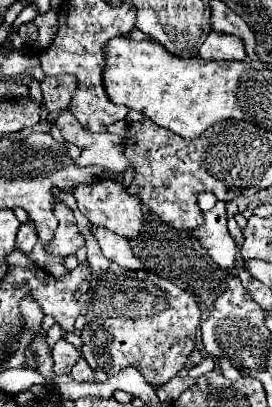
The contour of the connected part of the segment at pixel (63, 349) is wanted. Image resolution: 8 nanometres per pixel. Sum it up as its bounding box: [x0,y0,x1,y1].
[53,339,81,375]

